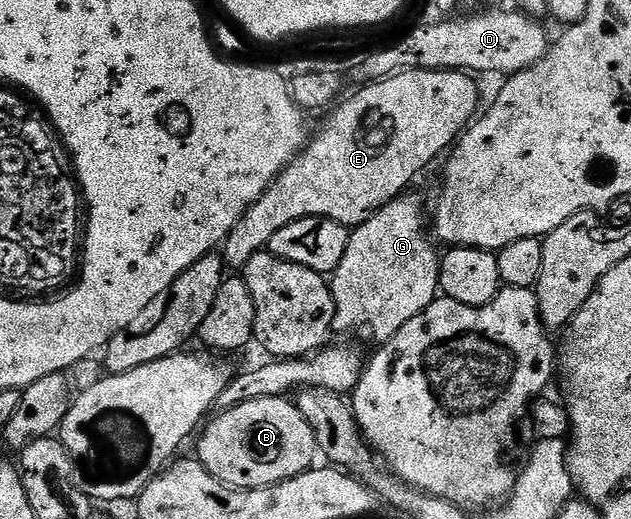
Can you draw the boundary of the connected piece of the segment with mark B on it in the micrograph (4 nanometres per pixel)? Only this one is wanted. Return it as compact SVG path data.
M287 397L252 398L249 402L243 402L229 410L219 411L203 427L204 435L203 430L199 435L201 438L198 461L206 468L206 472L229 488L261 490L264 486L277 486L288 478L297 478L304 471L313 469L315 462L312 461L318 458L314 432L299 408L288 401Z

